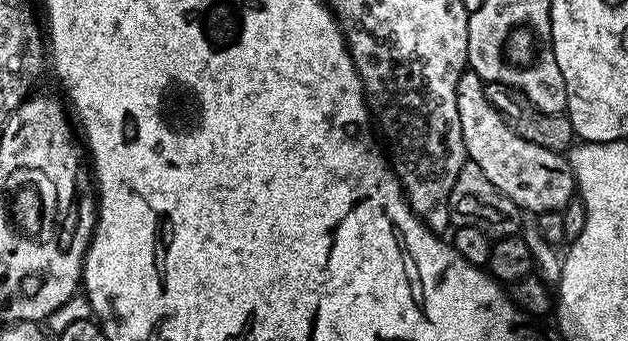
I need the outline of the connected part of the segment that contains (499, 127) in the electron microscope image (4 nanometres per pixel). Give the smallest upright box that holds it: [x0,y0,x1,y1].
[457,68,577,216]

